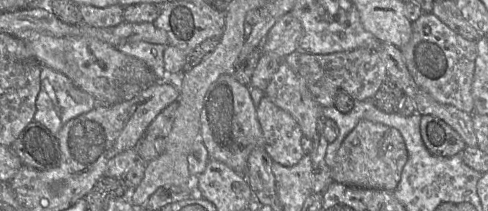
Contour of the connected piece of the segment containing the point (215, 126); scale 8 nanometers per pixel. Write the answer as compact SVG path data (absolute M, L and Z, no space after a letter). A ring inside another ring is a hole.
M233 73L220 76L208 89L200 114L200 138L210 159L224 163L247 178L248 159L257 148L265 148L265 139L256 116L249 86L238 82Z

